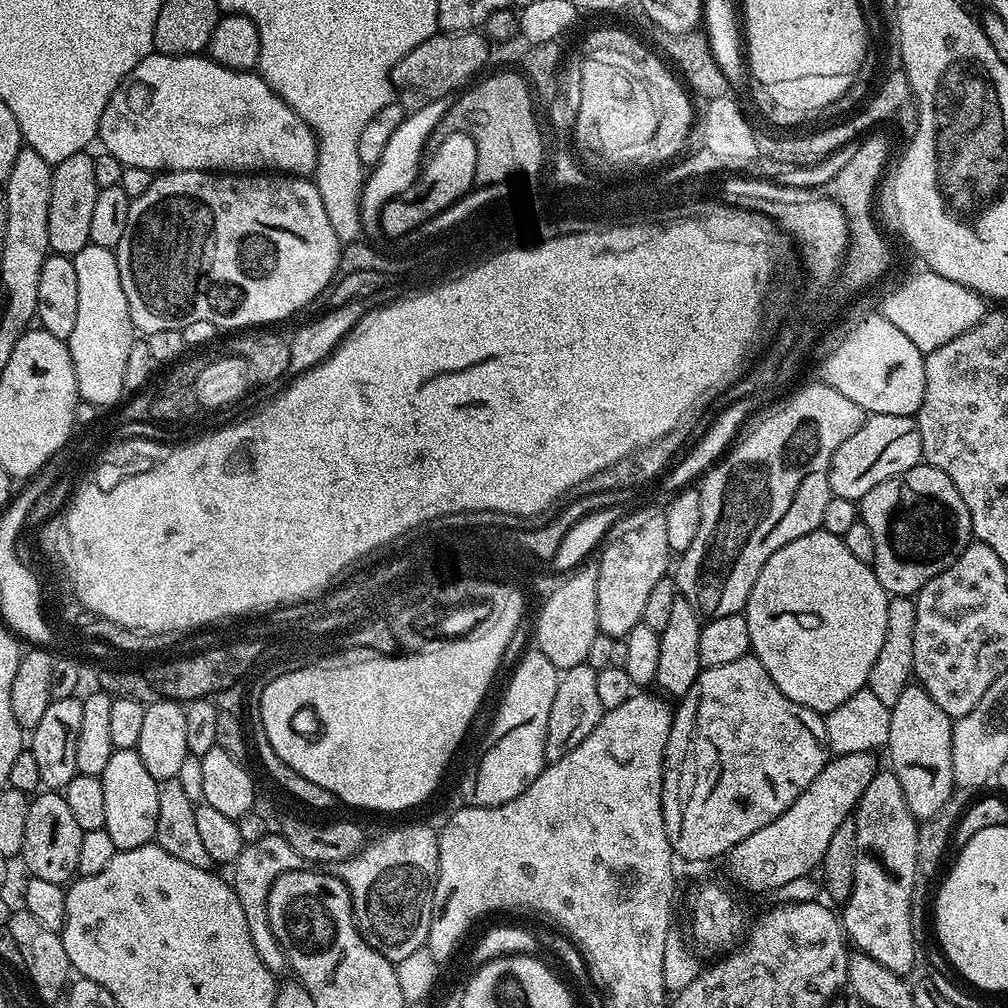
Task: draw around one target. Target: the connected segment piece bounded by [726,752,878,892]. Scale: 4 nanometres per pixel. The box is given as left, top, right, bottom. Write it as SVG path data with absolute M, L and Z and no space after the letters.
M870 752L833 755L828 765L806 786L806 790L774 822L754 830L750 838L735 844L726 854L728 876L752 892L772 892L784 888L821 867L826 846L842 822L855 813L856 804L866 794L870 778L878 771L877 757Z

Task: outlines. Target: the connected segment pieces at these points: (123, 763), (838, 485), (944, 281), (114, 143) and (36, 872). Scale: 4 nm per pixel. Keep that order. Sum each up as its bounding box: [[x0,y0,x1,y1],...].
[[100,748,160,851],[828,415,922,502],[882,270,986,354],[99,51,316,178],[22,790,83,886]]

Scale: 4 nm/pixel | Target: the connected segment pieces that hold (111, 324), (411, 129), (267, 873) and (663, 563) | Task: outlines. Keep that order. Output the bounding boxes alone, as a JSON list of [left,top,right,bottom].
[[66,242,134,410],[360,96,452,242],[230,834,298,974],[598,507,670,638]]

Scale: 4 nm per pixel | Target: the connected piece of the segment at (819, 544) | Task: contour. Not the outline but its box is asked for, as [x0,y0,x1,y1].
[743,530,890,714]

